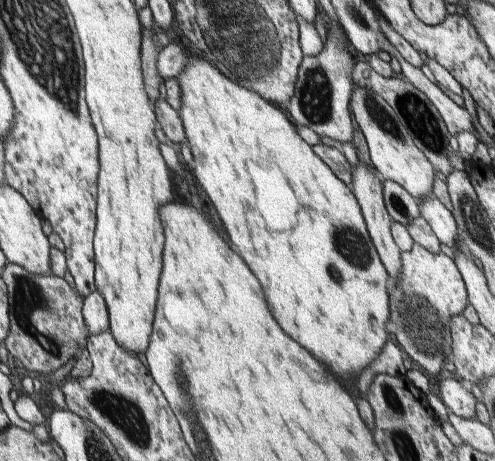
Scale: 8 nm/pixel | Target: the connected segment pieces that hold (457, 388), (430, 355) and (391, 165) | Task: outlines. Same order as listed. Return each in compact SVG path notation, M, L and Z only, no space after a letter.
M458 379L440 381L442 401L448 410L463 419L477 418L477 399Z
M415 243L409 251L401 254L402 276L398 281L391 281L389 290L389 309L391 312L392 324L388 324L387 332L402 352L422 366L422 370L428 372L428 376L436 376L444 368L444 362L452 356L451 332L449 322L451 316L462 315L464 309L469 305L467 288L462 275L456 266L455 260L445 253L431 253L427 248Z
M355 86L351 94L349 105L355 125L359 126L362 134L364 134L371 160L382 181L391 180L400 183L400 186L405 188L417 200L418 204L425 196L432 194L434 177L437 175L435 168L430 164L429 158L426 158L426 155L416 146L415 137L410 127L399 117L392 105L373 90L365 90L365 88L358 86Z

